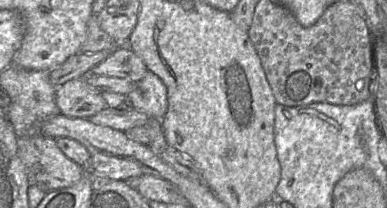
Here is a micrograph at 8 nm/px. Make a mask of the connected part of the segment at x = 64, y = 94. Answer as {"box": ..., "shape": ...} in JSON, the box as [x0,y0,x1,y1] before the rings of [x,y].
{"box":[55,77,107,119],"shape":[[[85,77],[56,87],[55,101],[60,113],[72,118],[88,119],[107,107],[102,92],[90,85]]]}

